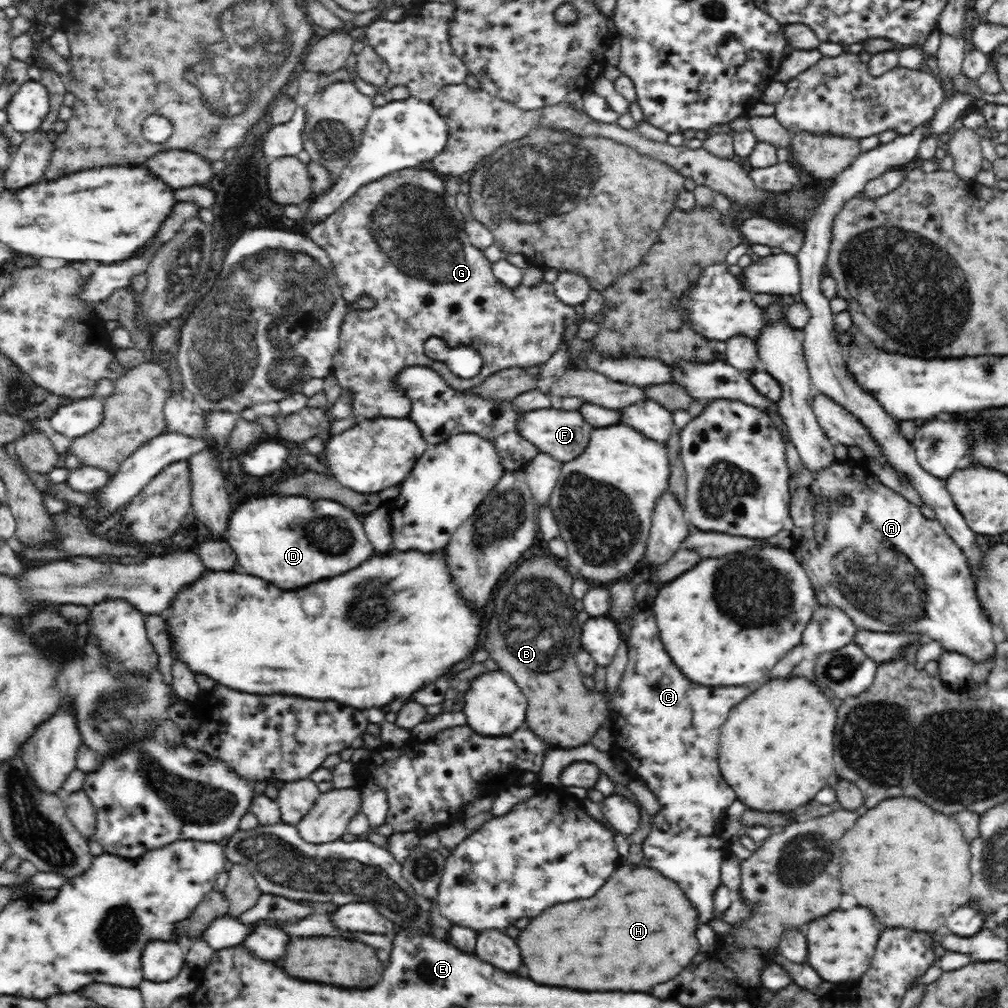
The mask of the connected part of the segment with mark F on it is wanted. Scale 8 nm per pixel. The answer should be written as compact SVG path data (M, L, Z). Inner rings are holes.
M550 407L526 414L522 413L516 424L516 429L527 441L535 444L540 453L549 454L561 463L567 463L571 459L578 458L586 450L591 432L595 427L584 420L580 410L570 411L564 410L564 408L556 410Z

